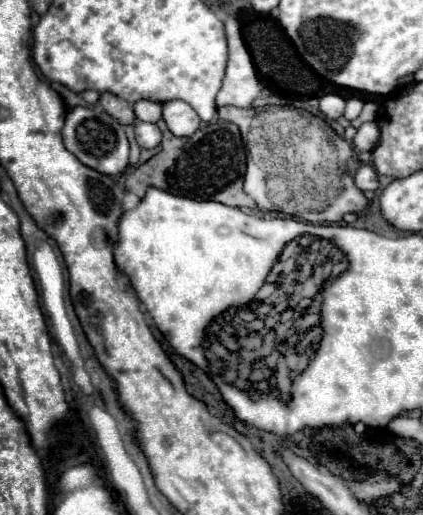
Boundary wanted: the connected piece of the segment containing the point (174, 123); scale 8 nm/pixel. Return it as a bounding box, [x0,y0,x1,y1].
[163,101,201,137]

